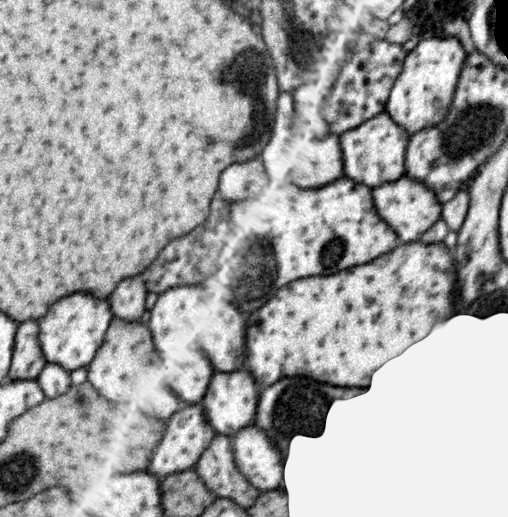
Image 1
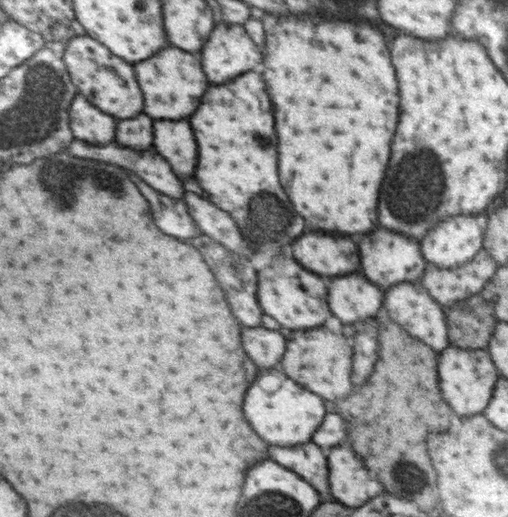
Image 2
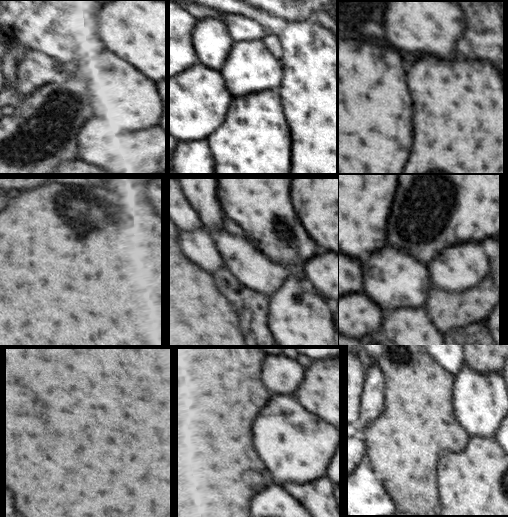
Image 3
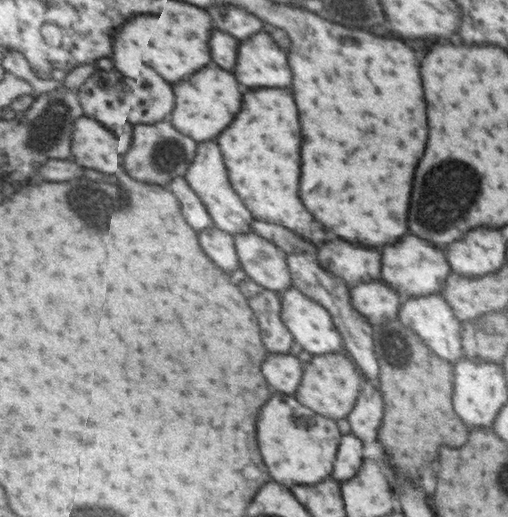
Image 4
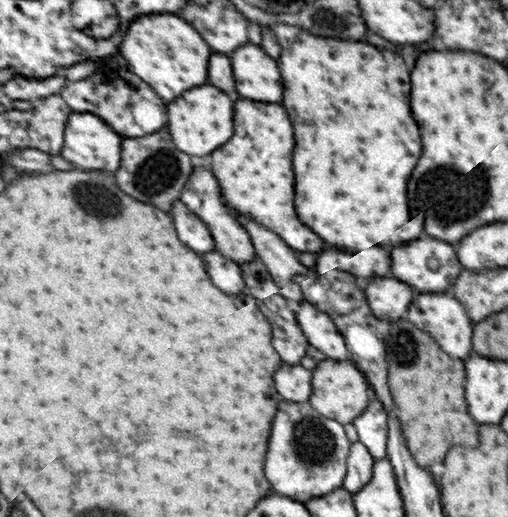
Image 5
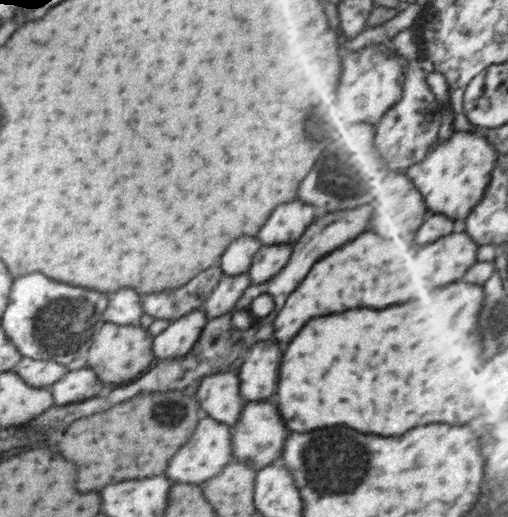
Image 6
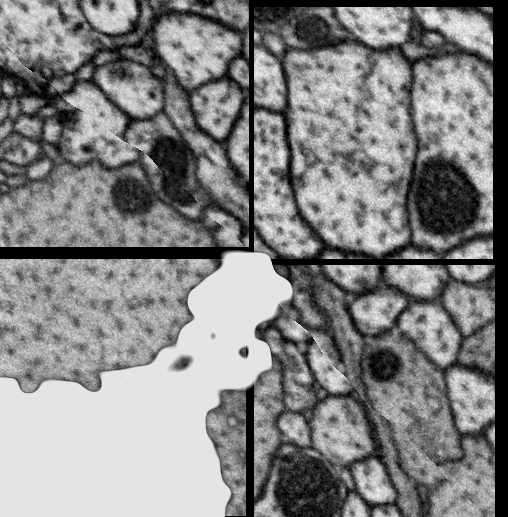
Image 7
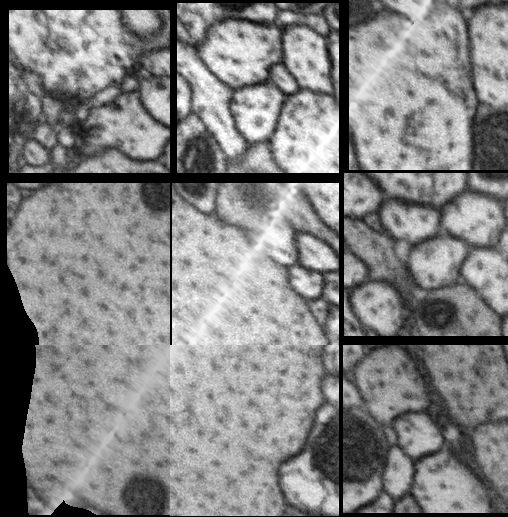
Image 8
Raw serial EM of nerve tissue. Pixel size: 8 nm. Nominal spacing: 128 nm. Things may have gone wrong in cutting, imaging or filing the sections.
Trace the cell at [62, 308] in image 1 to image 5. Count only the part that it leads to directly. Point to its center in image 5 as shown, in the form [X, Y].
[313, 467]

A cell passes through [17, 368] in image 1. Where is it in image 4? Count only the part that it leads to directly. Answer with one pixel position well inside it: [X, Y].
[322, 500]

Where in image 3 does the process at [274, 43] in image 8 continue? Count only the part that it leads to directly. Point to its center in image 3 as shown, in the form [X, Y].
[157, 36]

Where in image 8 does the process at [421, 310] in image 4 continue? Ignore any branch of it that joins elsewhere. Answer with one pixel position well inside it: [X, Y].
[488, 270]

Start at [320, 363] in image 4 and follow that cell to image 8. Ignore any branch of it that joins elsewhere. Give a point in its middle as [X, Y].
[390, 381]

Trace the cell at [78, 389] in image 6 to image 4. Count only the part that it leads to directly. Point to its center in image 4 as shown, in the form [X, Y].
[363, 421]

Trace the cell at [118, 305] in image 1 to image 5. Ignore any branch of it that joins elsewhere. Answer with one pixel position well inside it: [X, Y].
[293, 383]

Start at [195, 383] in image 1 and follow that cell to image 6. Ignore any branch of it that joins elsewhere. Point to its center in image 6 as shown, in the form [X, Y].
[220, 394]

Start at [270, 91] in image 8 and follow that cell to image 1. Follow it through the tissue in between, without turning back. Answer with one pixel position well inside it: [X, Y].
[375, 154]

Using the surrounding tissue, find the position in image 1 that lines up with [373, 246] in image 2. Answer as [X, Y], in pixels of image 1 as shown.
[250, 387]

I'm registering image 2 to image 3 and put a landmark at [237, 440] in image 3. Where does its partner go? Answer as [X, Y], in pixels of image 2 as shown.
[231, 419]

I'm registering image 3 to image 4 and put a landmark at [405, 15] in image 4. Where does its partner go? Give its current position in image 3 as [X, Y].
[396, 19]

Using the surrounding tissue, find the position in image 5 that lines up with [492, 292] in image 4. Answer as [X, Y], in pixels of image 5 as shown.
[497, 297]

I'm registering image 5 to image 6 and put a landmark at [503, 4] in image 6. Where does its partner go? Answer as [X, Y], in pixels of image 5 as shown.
[6, 4]

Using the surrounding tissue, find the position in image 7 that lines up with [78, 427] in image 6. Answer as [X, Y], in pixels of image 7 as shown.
[408, 475]

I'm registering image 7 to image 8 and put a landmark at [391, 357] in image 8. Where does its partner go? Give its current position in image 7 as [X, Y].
[351, 407]

